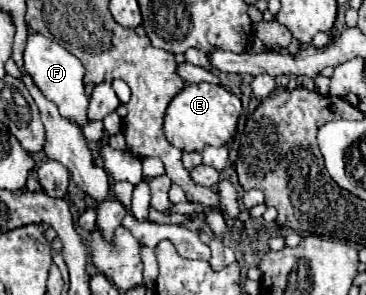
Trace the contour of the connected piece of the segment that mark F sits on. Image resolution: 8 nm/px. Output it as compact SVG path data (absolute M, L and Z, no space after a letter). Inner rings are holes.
M35 33L35 35L29 35L29 39L27 39L23 63L25 63L27 73L35 81L35 85L43 91L43 95L59 107L61 117L79 127L85 127L89 121L87 119L89 97L85 95L85 85L83 85L85 69L81 65L81 61L75 55L67 53L67 49L63 49L59 43L53 43L47 37Z

